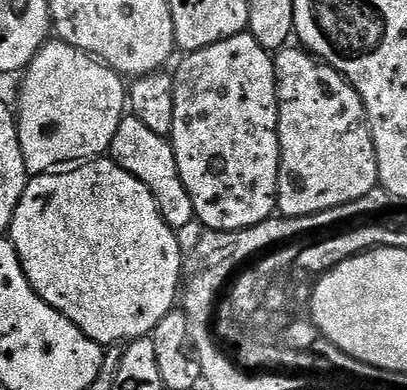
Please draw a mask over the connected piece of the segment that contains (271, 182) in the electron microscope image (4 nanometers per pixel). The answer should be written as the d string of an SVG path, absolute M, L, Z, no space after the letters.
M243 33L189 52L183 59L186 60L178 71L173 72L176 117L172 117L172 133L168 138L176 153L180 181L184 181L188 197L192 197L194 217L206 231L235 231L260 225L260 221L275 214L282 160L274 55L264 50L256 37Z

